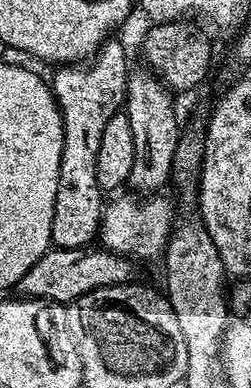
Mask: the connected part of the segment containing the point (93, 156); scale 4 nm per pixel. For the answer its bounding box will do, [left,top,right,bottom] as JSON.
[50,41,130,250]

